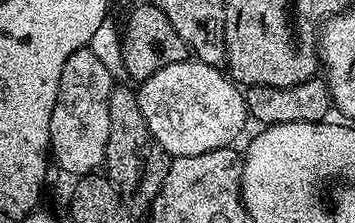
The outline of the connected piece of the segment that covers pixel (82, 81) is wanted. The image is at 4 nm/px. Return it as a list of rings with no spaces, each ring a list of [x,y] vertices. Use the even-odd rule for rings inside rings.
[[[88,46],[75,50],[63,65],[55,110],[51,114],[49,150],[52,163],[70,172],[73,178],[96,173],[105,163],[107,136],[111,131],[113,87],[113,77]]]

